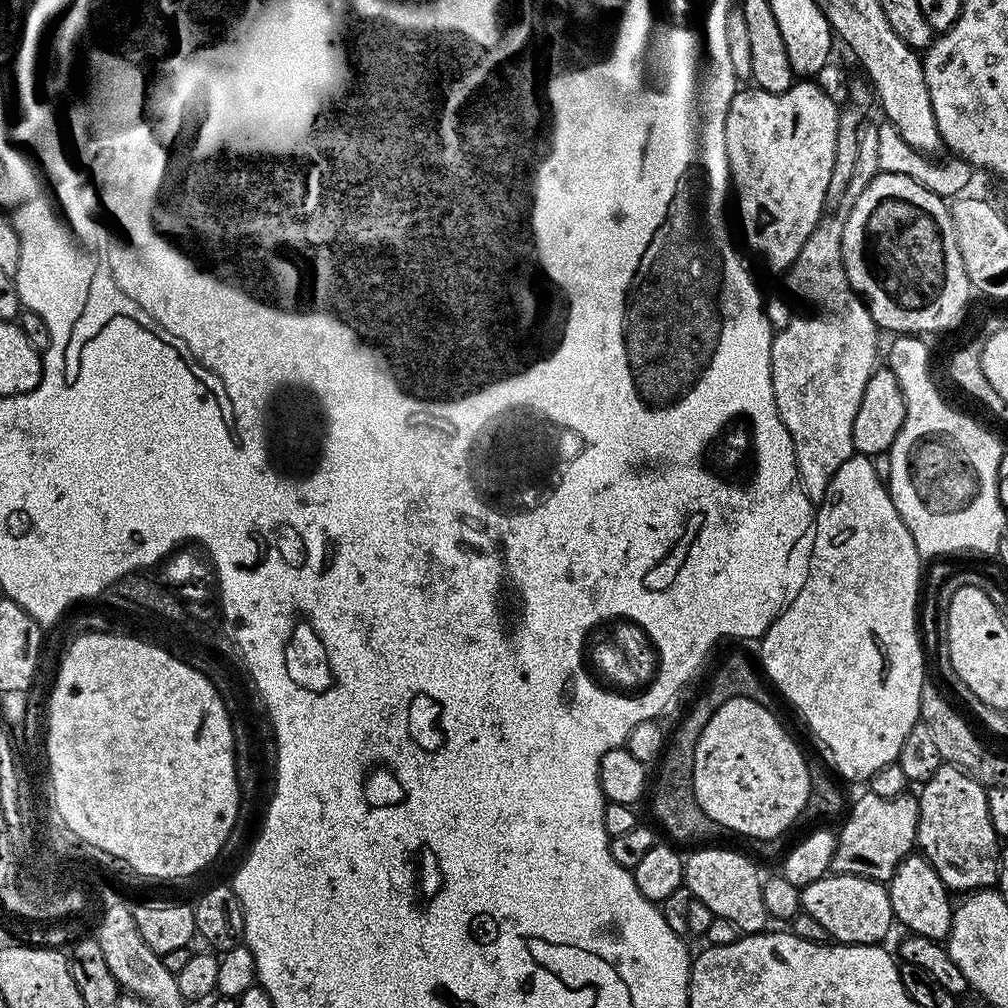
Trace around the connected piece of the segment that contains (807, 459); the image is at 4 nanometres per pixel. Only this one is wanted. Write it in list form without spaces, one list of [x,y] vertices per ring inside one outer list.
[[[825,215],[808,239],[808,245],[794,265],[794,272],[800,275],[800,300],[805,304],[804,312],[797,311],[791,322],[773,335],[770,350],[774,402],[778,406],[780,421],[790,434],[790,442],[794,442],[800,485],[806,498],[813,502],[823,501],[830,478],[834,478],[838,466],[854,455],[854,418],[860,409],[866,382],[878,367],[876,323],[872,321],[867,304],[852,287],[844,268],[844,221],[843,215]]]

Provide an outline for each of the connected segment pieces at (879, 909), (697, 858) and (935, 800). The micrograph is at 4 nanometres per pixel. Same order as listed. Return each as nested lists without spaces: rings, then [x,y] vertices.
[[[829,874],[810,882],[800,890],[800,906],[803,911],[810,914],[818,923],[827,930],[829,937],[838,944],[875,944],[879,945],[880,940],[891,928],[894,928],[894,917],[887,887],[879,880],[862,878],[861,876],[841,876]]]
[[[700,846],[687,853],[684,861],[683,887],[692,892],[692,899],[710,906],[713,916],[730,918],[741,934],[759,934],[769,927],[770,917],[762,903],[764,880],[752,860],[728,848]]]
[[[944,764],[919,789],[920,821],[916,831],[919,851],[938,870],[938,878],[953,893],[988,890],[1000,874],[1001,845],[990,822],[988,793],[955,764]]]

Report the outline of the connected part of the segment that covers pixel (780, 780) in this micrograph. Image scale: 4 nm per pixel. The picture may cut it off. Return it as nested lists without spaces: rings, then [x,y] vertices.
[[[744,696],[734,698],[704,721],[704,729],[694,750],[694,778],[692,789],[698,798],[698,806],[721,829],[729,828],[740,836],[753,836],[756,840],[772,840],[780,836],[810,804],[813,773],[800,753],[792,736],[776,721],[775,711],[764,708],[758,702]]]

